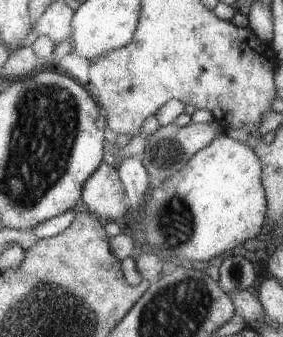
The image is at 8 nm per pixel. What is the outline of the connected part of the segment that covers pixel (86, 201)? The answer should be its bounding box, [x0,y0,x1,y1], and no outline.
[79,162,129,223]

